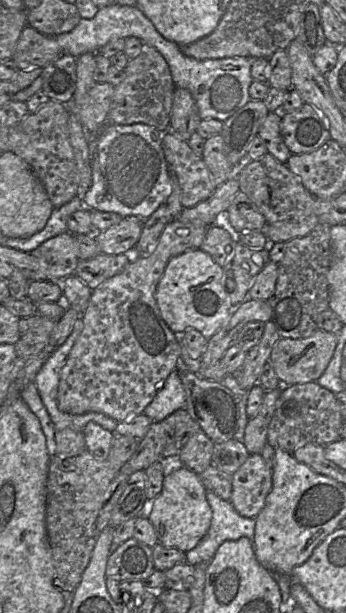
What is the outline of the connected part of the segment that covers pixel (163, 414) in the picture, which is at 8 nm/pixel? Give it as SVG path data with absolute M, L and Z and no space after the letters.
M178 370L172 371L163 387L144 409L143 414L153 422L160 422L173 412L186 408L186 394Z

